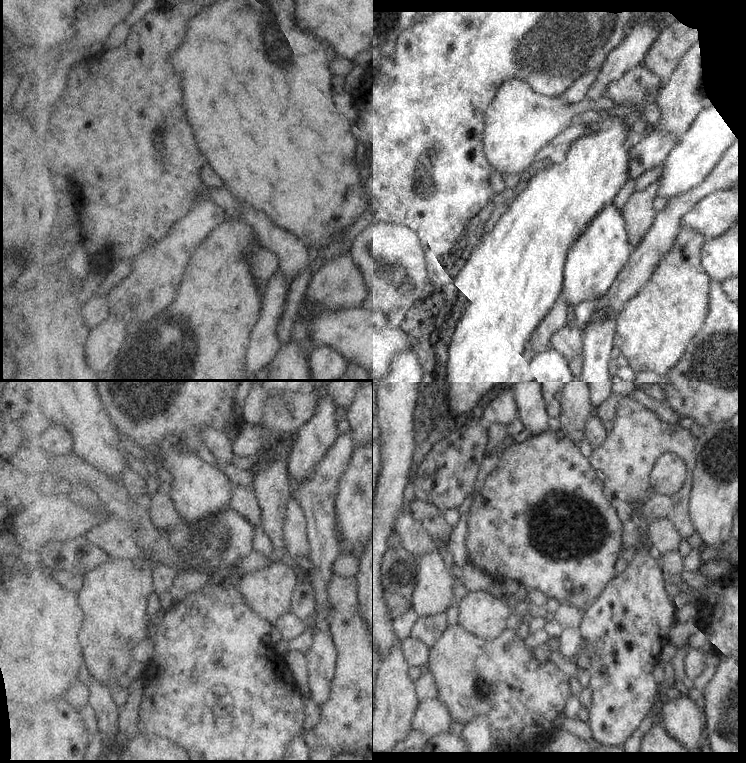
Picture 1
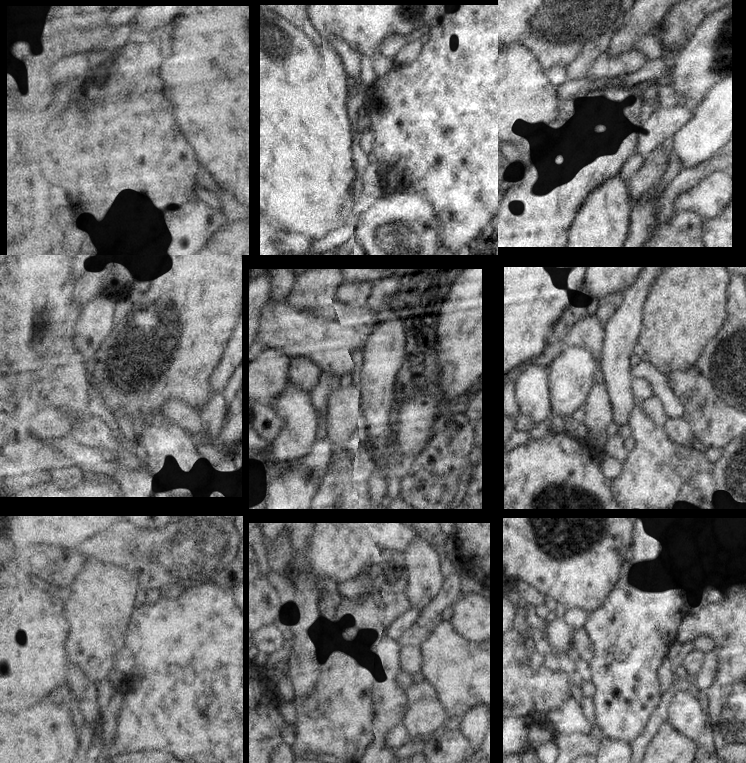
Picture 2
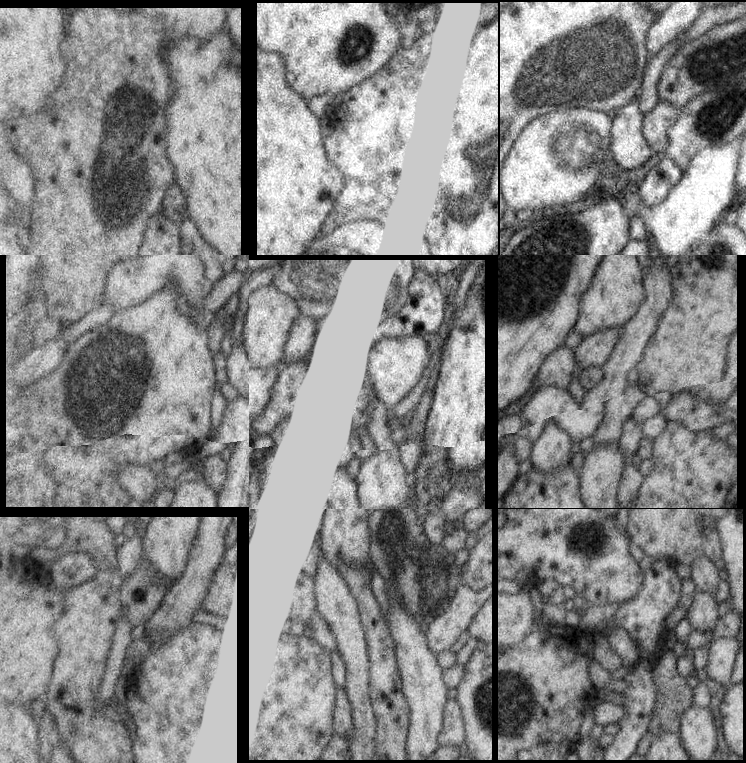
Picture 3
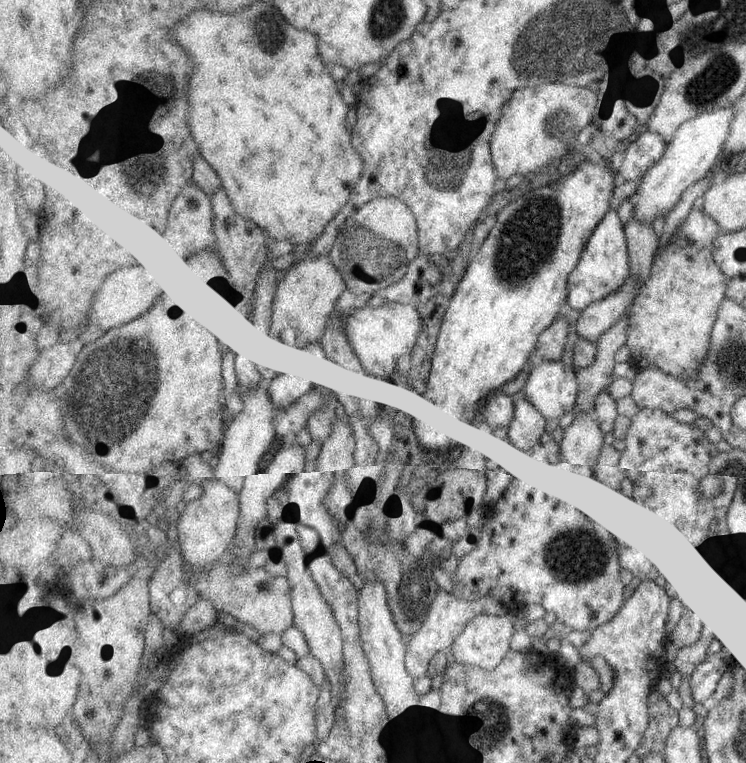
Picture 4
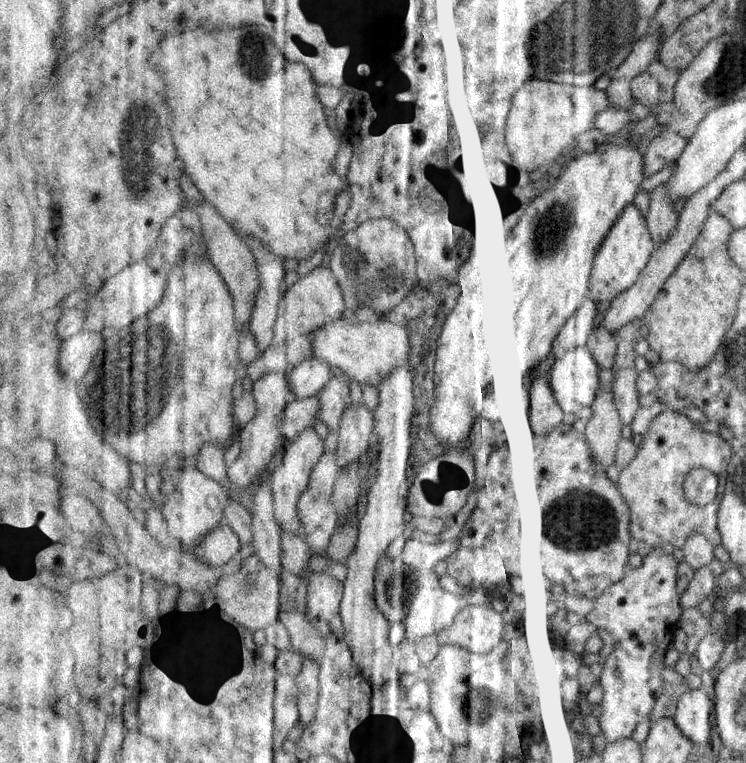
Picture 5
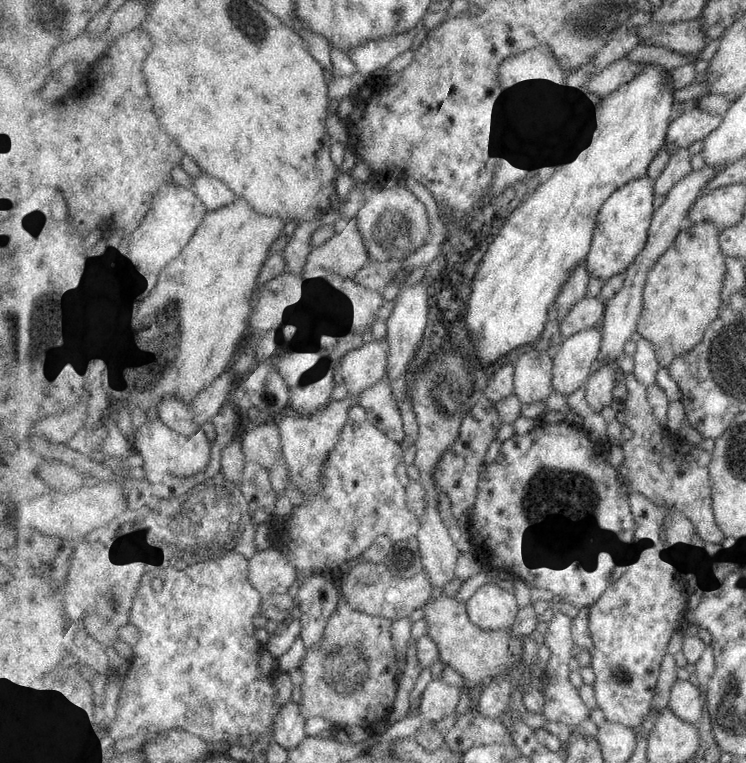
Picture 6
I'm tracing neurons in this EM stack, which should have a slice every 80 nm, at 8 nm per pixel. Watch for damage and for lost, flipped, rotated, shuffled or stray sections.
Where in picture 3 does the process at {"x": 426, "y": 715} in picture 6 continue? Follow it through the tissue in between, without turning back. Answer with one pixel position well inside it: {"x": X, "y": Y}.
{"x": 456, "y": 731}

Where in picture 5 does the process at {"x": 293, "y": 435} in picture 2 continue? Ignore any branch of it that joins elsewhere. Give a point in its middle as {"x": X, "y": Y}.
{"x": 293, "y": 476}

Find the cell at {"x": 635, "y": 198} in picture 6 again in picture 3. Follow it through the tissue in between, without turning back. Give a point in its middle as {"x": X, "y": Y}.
{"x": 618, "y": 297}

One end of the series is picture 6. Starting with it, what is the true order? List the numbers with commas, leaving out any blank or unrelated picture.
6, 2, 1, 5, 4, 3

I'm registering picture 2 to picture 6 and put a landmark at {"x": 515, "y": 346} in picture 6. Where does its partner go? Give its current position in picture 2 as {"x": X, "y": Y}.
{"x": 516, "y": 357}

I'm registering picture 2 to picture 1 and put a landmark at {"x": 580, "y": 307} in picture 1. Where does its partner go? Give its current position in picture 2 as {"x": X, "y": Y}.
{"x": 603, "y": 310}

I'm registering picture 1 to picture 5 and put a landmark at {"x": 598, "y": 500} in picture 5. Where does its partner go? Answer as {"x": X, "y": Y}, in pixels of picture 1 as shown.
{"x": 587, "y": 511}

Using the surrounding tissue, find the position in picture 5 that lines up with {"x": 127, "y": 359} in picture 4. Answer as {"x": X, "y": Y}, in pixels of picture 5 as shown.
{"x": 144, "y": 358}

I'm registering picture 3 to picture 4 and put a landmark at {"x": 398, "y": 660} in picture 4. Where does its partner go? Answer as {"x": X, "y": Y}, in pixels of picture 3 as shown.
{"x": 418, "y": 641}

